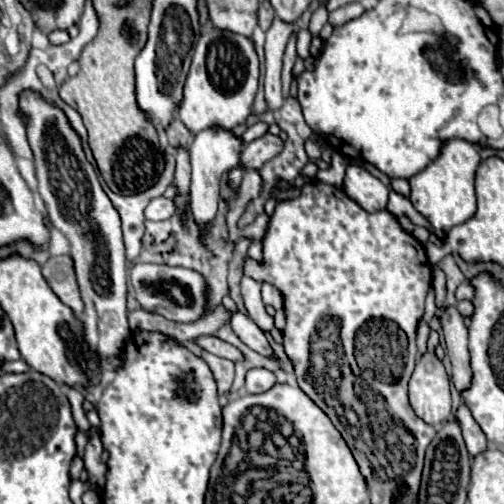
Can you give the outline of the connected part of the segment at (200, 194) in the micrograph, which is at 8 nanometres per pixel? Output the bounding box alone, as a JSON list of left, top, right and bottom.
[189,130,245,224]

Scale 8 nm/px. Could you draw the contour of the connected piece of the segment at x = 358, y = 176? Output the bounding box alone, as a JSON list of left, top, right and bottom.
[343,164,389,212]

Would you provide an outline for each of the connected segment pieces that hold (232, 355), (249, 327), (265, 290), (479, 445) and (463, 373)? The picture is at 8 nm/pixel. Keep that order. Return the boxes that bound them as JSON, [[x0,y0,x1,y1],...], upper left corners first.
[[193,336,241,360],[231,312,273,356],[261,282,283,310],[457,406,487,456],[441,306,471,392]]

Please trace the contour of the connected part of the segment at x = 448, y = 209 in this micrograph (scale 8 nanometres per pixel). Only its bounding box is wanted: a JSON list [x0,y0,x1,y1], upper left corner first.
[409,138,481,230]

